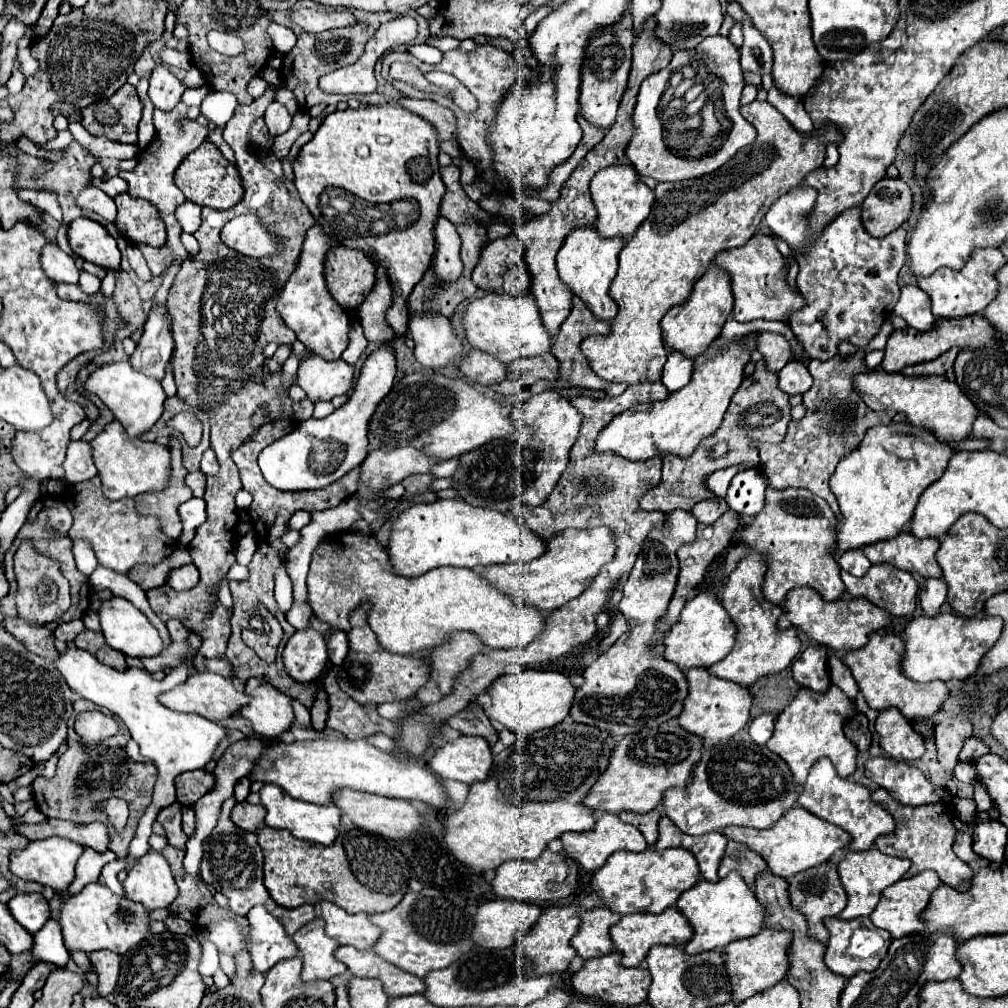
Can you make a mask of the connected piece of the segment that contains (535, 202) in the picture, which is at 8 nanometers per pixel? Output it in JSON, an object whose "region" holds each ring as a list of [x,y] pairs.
{"region":[[[530,197],[530,199],[526,199],[526,201],[524,201],[524,207],[526,207],[528,211],[536,213],[536,215],[544,215],[544,213],[548,213],[548,211],[550,211],[552,203],[542,201],[542,199],[538,199],[538,197]]]}

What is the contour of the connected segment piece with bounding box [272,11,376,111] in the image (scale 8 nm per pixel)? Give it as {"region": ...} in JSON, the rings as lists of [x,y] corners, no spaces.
{"region":[[[272,11],[272,21],[274,23],[280,23],[280,25],[286,25],[286,27],[292,27],[292,31],[298,35],[298,43],[296,47],[284,55],[284,63],[280,67],[280,75],[282,75],[282,81],[284,81],[284,87],[290,89],[300,105],[300,109],[308,111],[310,107],[318,105],[318,103],[326,103],[326,105],[336,105],[342,101],[342,95],[330,95],[330,93],[324,93],[320,87],[318,87],[318,79],[324,75],[324,73],[330,73],[334,69],[340,69],[342,63],[346,61],[346,65],[352,65],[356,63],[356,59],[364,53],[364,43],[368,41],[368,37],[372,37],[370,29],[374,27],[372,25],[372,19],[376,19],[376,15],[372,13],[364,13],[364,11],[352,11],[354,17],[356,17],[356,23],[350,25],[350,27],[340,27],[340,29],[328,29],[328,31],[322,31],[322,33],[306,33],[304,29],[300,29],[296,23],[290,23],[288,21],[288,11]]]}

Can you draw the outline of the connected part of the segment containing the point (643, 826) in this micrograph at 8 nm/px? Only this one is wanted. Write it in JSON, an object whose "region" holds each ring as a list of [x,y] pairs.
{"region":[[[652,809],[644,815],[638,815],[638,813],[620,813],[620,817],[630,823],[630,825],[636,825],[640,829],[640,833],[644,835],[648,847],[652,847],[658,839],[658,821],[660,821],[660,811],[658,809]]]}

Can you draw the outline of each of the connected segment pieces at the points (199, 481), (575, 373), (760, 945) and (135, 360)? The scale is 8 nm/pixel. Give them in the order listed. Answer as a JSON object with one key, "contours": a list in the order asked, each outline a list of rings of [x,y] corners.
{"contours":[[[[201,471],[188,473],[185,483],[191,488],[194,497],[203,497],[206,489],[206,477]]],[[[574,297],[572,313],[570,313],[568,319],[562,323],[560,333],[556,335],[556,341],[554,341],[554,345],[552,345],[552,355],[556,355],[556,359],[558,359],[558,363],[560,363],[558,381],[568,381],[568,383],[572,383],[572,385],[576,385],[576,387],[584,387],[584,389],[602,389],[602,387],[610,385],[610,383],[604,381],[604,379],[596,379],[596,375],[592,373],[592,369],[590,369],[586,357],[582,355],[582,351],[580,351],[580,347],[578,347],[586,337],[590,337],[590,335],[604,335],[604,333],[608,333],[608,331],[610,331],[610,323],[596,319],[596,317],[588,311],[588,307],[586,307],[578,297]]],[[[762,929],[758,935],[740,939],[730,943],[722,955],[724,955],[724,965],[728,967],[728,977],[732,983],[732,1001],[742,1003],[750,995],[764,991],[778,981],[786,977],[788,971],[788,931],[772,931],[772,929]]],[[[152,305],[142,339],[138,341],[136,351],[130,355],[130,363],[132,367],[136,367],[136,371],[156,379],[164,379],[166,363],[174,349],[174,339],[170,333],[172,319],[164,313],[168,313],[168,305]]]]}

